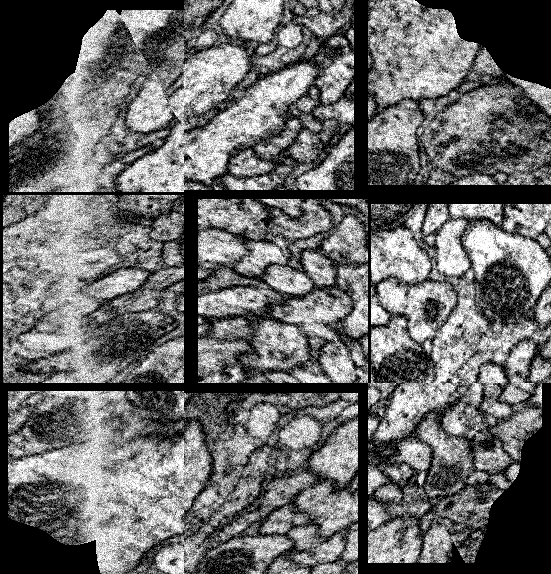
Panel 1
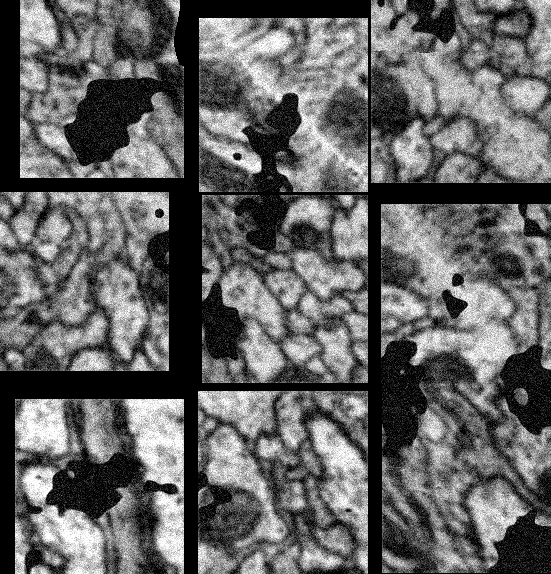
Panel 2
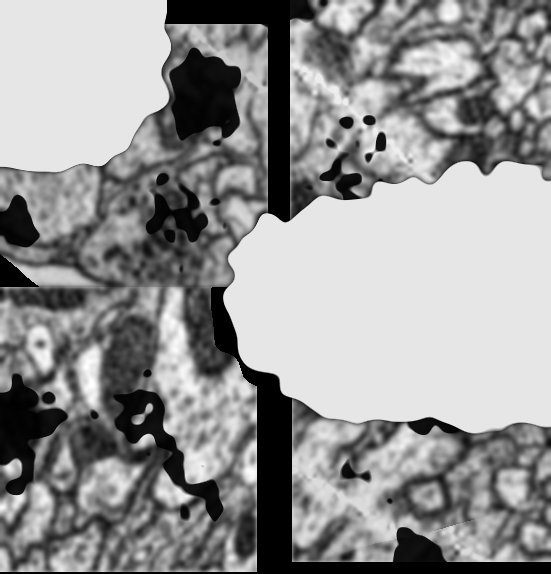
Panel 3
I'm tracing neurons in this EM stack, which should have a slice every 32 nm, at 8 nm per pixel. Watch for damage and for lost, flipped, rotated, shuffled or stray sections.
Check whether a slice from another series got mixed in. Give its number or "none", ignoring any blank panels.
none

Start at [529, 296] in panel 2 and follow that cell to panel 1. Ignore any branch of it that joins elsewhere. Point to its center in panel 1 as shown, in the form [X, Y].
[437, 214]

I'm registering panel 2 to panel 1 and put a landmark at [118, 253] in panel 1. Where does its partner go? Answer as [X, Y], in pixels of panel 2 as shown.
[69, 116]

